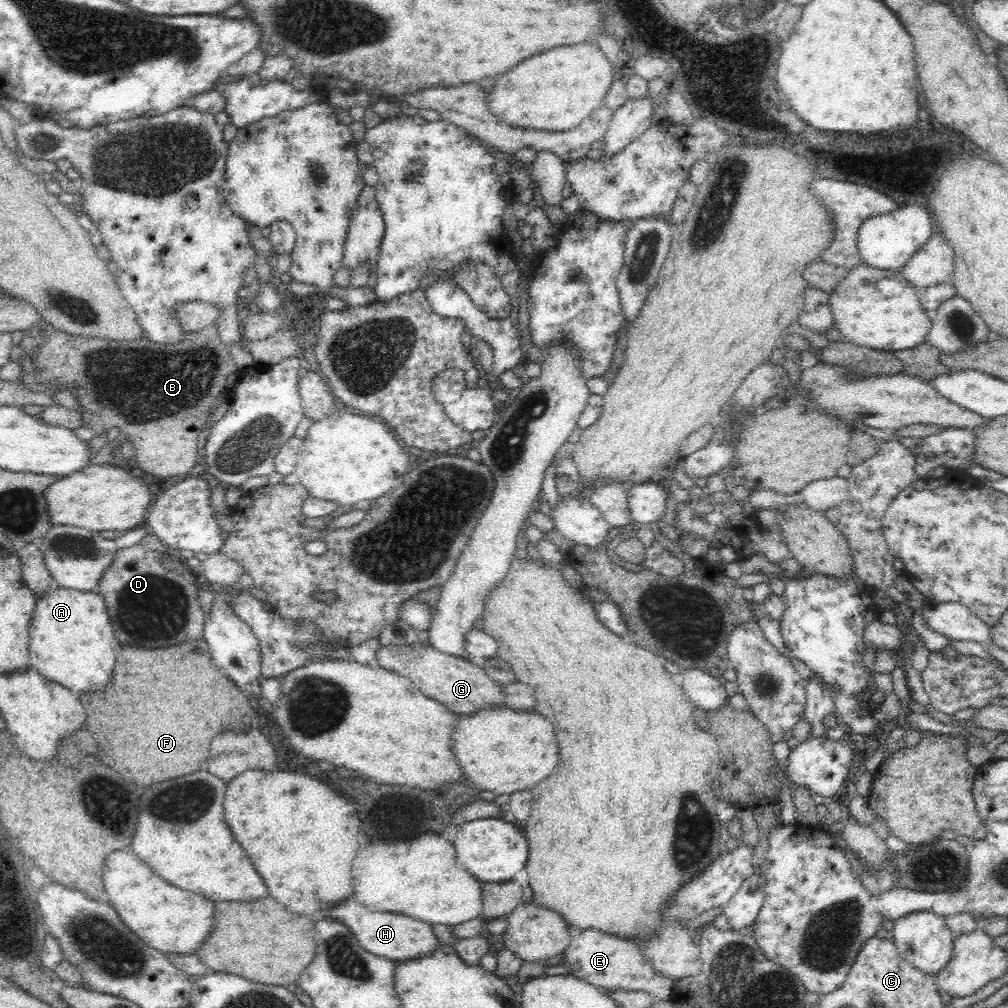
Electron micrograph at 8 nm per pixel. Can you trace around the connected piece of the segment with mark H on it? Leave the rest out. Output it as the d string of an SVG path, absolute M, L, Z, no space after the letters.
M354 900L338 904L330 912L320 912L320 916L331 916L345 924L357 938L360 946L376 956L390 958L396 962L418 960L431 955L442 943L433 931L433 925L404 914L369 911Z

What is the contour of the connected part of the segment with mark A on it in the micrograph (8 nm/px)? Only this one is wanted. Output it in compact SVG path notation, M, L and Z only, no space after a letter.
M68 590L48 591L37 602L29 628L29 662L32 669L48 681L56 682L74 692L102 690L112 676L114 668L114 632L110 626L108 611L98 592Z

